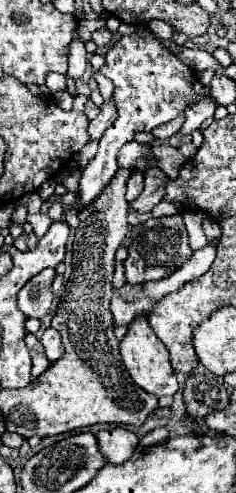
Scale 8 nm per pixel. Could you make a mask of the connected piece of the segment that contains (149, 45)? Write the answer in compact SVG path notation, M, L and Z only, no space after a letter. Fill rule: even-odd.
M136 30L130 36L122 36L108 52L106 52L106 66L100 70L104 76L108 76L114 82L114 100L118 108L116 122L102 134L98 154L94 160L88 162L88 166L82 170L80 178L80 208L88 206L102 188L114 178L118 166L116 166L116 154L120 146L134 140L134 134L138 132L150 132L156 126L180 116L188 104L194 104L208 96L204 86L200 84L194 70L190 70L186 64L182 64L172 52L168 52L150 32Z

